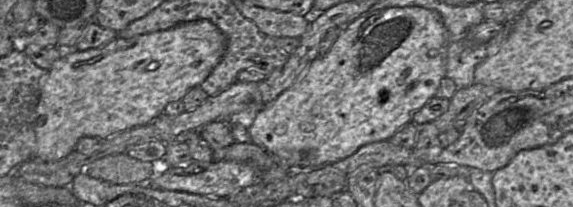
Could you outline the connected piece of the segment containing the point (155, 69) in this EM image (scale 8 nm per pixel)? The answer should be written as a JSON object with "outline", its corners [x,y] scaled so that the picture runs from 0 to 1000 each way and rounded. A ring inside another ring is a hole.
{"outline":[[[353,92],[227,188],[206,174],[175,232],[106,271],[73,391],[61,531],[61,758],[99,778],[131,725],[143,662],[180,676],[260,599],[295,493],[318,478],[333,425],[347,415],[380,309],[393,232],[393,169],[370,106]]]}

